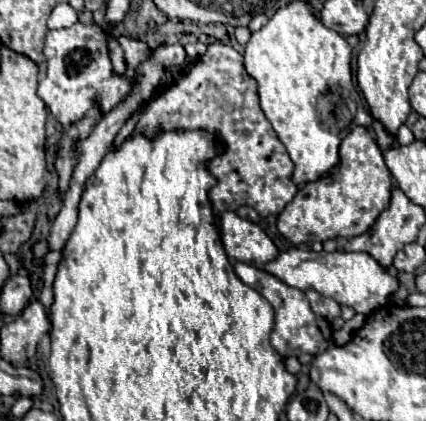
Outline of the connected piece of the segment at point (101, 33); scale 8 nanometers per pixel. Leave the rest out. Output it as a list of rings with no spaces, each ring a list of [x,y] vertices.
[[[76,22],[72,28],[50,30],[46,34],[44,54],[48,58],[48,74],[38,86],[38,96],[44,100],[48,110],[64,128],[76,124],[94,106],[102,114],[108,114],[114,106],[124,102],[126,94],[130,94],[132,86],[136,86],[136,66],[144,62],[144,58],[152,56],[152,50],[144,40],[132,36],[118,36],[116,40],[124,50],[126,72],[116,74],[112,70],[112,58],[108,58],[108,38],[110,32],[96,22]]]

